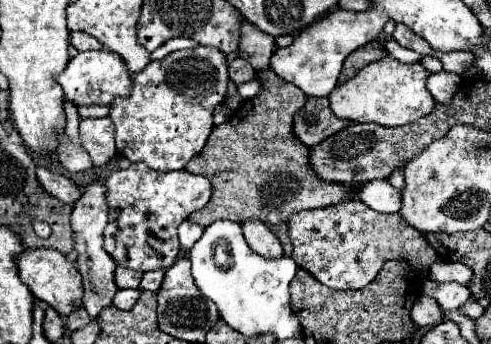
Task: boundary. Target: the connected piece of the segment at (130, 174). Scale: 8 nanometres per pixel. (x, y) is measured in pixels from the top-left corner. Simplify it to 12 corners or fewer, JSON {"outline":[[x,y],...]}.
{"outline":[[132,163],[106,179],[104,249],[168,269],[178,225],[212,195],[204,175]]}

